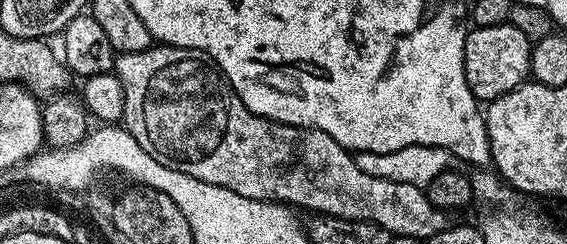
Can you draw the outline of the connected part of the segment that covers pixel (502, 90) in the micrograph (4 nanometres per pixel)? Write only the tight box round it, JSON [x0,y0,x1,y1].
[464,23,533,102]

